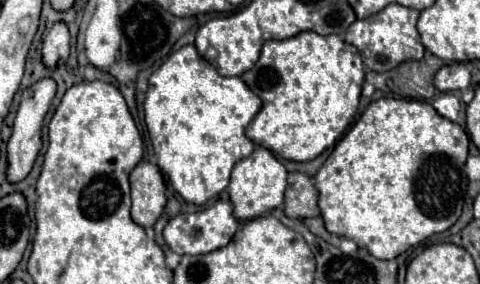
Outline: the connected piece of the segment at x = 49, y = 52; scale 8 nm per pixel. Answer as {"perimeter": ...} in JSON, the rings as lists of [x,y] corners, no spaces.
{"perimeter":[[[56,22],[52,26],[48,36],[44,38],[42,54],[44,54],[44,64],[48,68],[56,68],[58,64],[68,60],[68,54],[70,54],[70,32],[68,32],[68,26],[64,22]]]}

